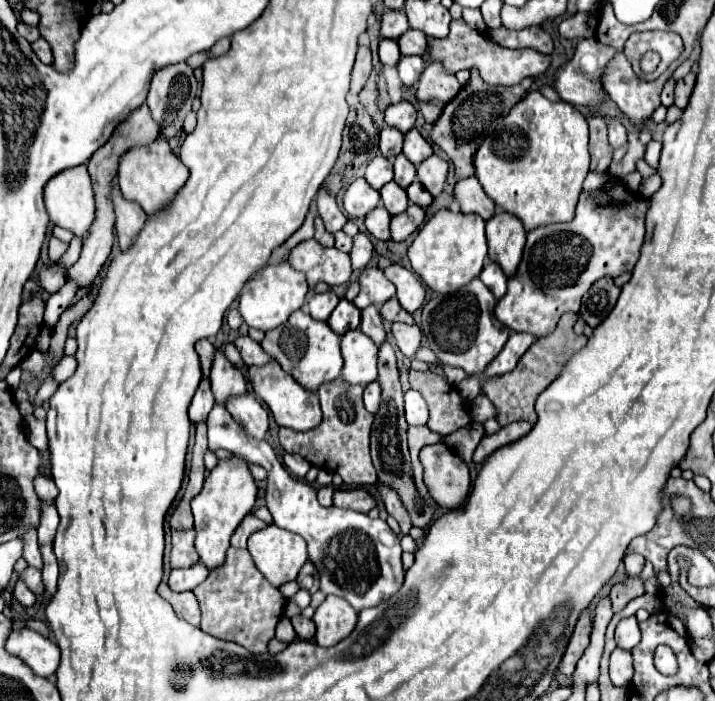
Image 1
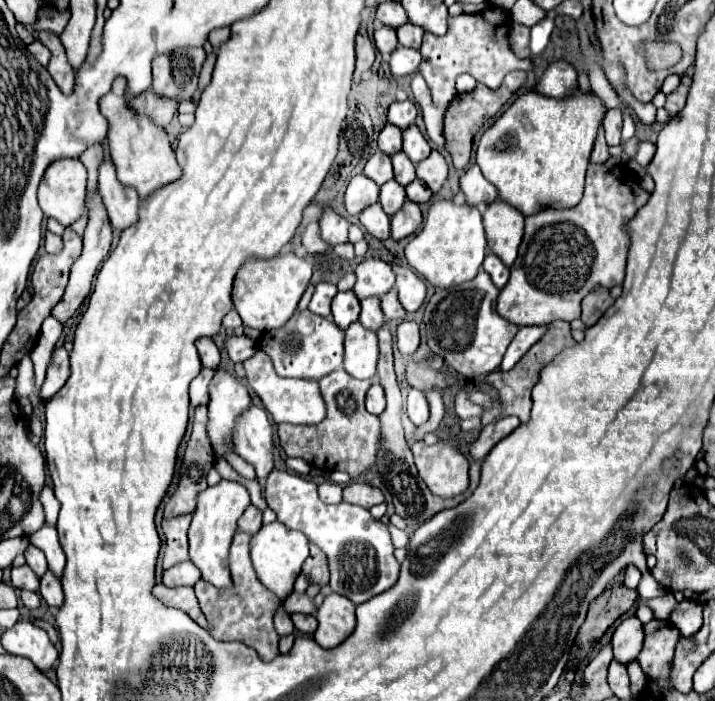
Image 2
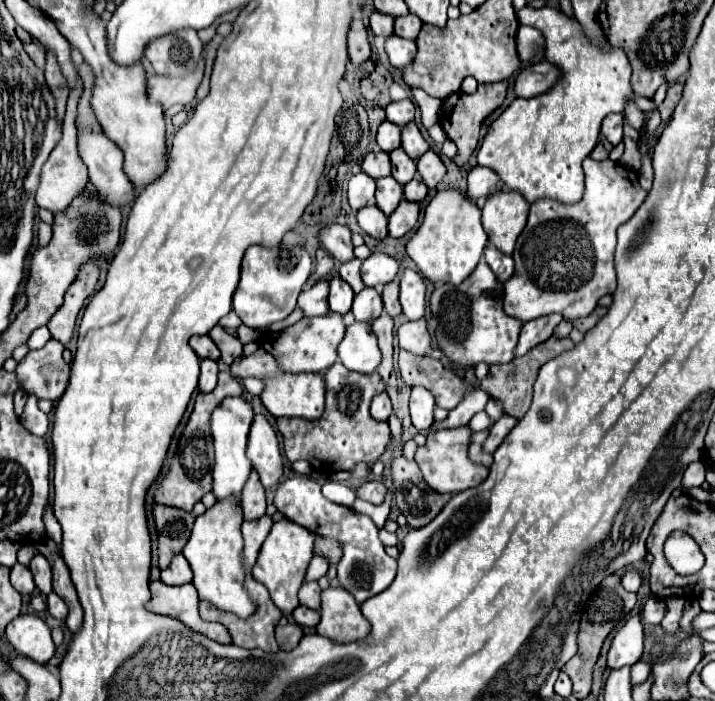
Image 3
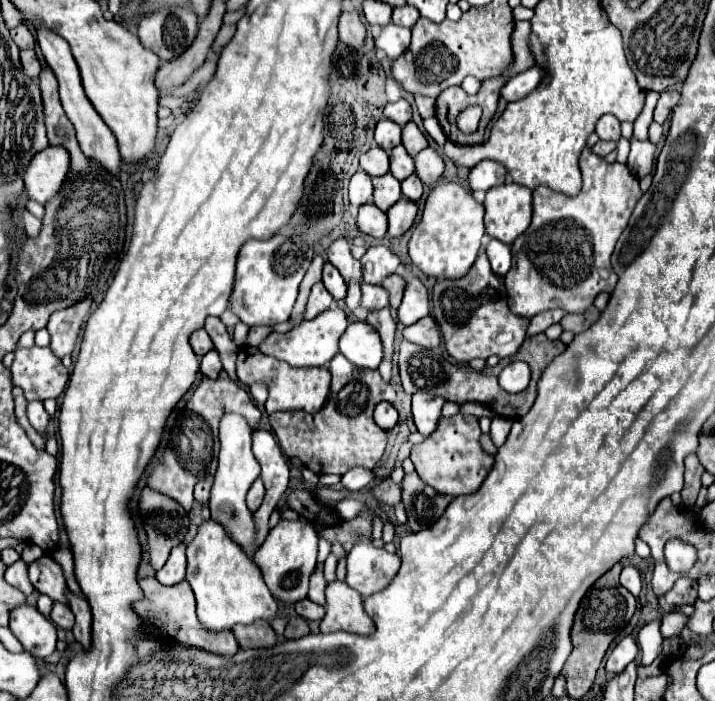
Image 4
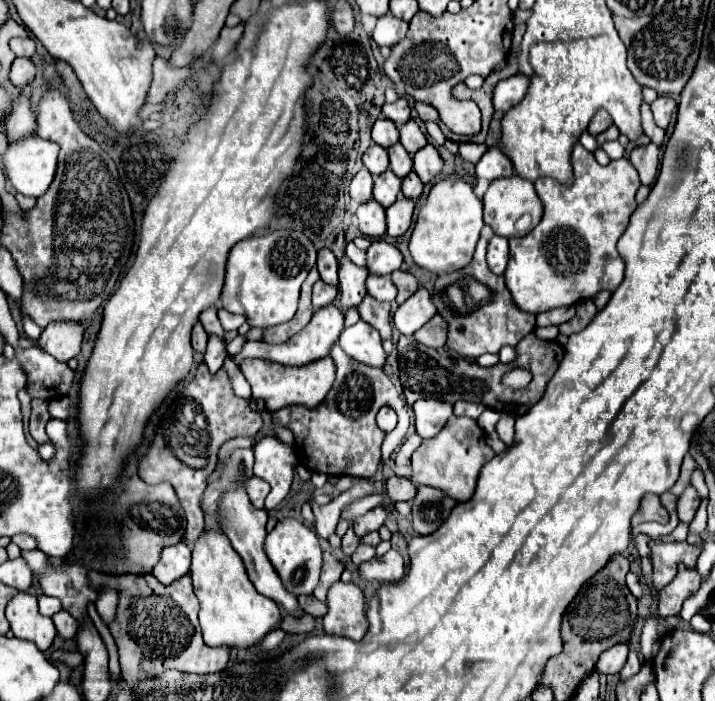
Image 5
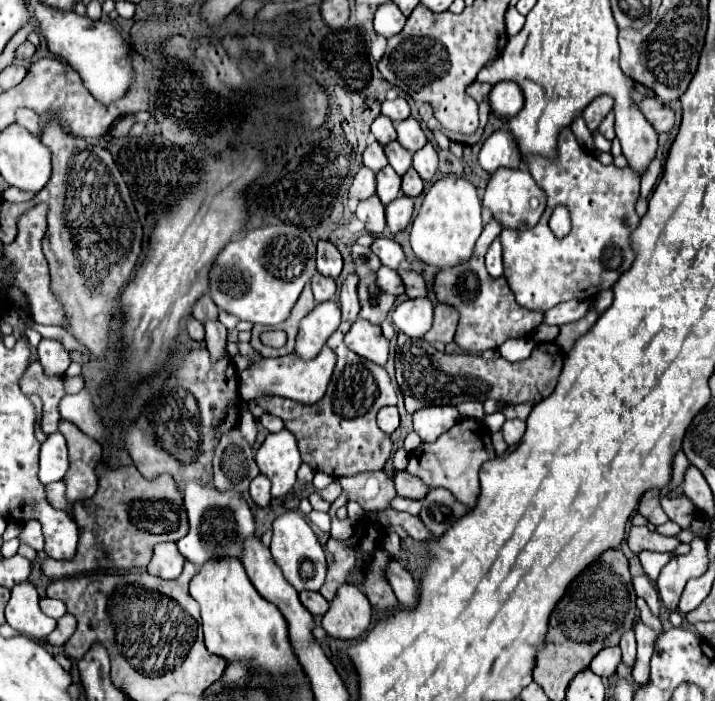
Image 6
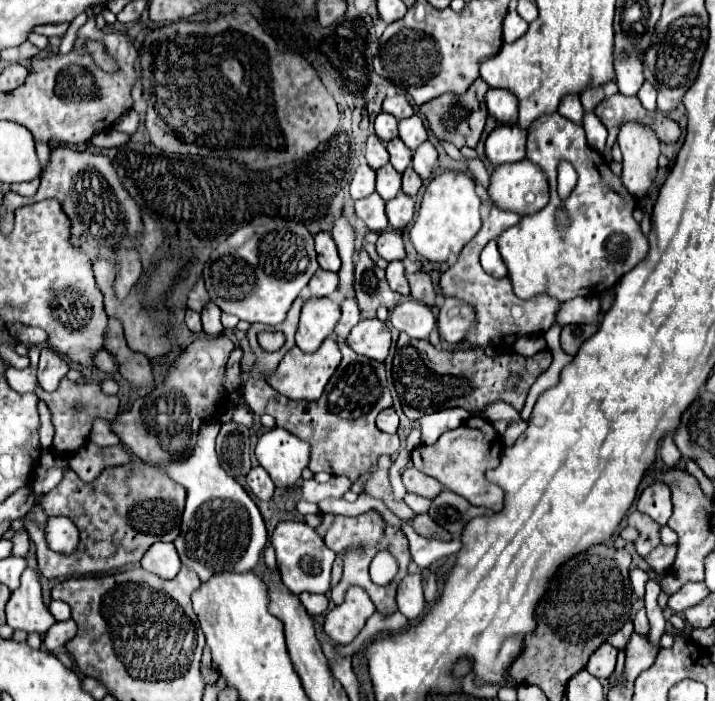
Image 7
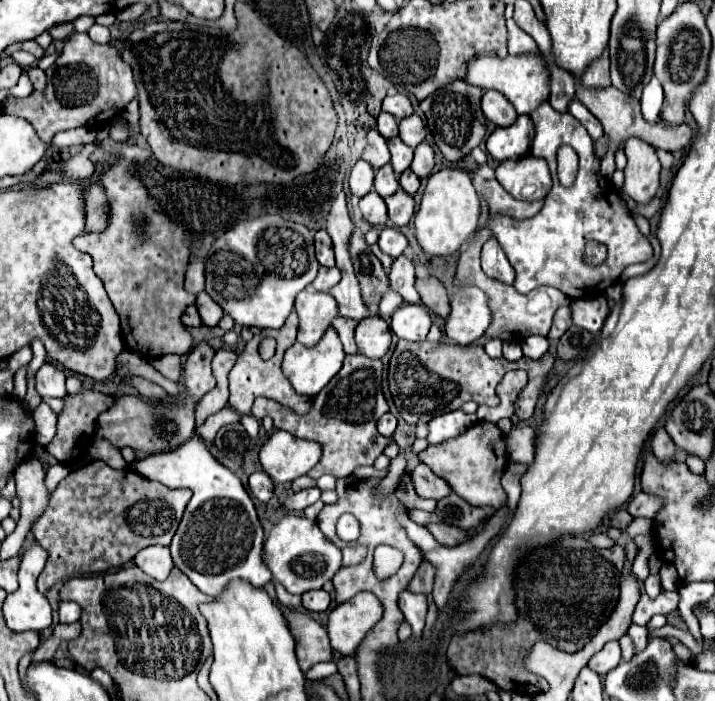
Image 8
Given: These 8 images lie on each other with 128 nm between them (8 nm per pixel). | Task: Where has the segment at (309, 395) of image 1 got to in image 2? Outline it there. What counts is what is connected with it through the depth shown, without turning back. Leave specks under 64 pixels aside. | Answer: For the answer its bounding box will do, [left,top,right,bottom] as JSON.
[244,350,326,424]

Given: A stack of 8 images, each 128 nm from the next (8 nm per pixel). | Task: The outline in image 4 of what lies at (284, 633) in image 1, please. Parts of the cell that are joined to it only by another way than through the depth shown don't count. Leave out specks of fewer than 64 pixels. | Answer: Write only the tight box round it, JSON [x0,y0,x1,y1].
[256,520,318,602]

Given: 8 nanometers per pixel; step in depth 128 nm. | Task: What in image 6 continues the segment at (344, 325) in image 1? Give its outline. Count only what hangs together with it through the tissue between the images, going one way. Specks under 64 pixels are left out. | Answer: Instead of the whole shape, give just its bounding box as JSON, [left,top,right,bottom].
[316,240,342,278]

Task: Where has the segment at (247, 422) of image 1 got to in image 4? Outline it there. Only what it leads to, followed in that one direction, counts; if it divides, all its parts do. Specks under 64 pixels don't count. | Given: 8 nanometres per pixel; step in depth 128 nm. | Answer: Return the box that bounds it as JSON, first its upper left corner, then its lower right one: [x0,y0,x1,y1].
[252,430,288,544]

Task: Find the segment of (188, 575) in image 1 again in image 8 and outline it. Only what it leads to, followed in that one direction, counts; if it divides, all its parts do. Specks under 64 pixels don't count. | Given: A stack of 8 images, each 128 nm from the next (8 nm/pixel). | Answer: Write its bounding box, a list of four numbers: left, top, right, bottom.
[134,546,174,580]

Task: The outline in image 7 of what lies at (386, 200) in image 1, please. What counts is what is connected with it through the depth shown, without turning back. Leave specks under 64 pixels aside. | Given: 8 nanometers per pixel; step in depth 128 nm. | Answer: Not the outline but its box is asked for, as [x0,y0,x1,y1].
[376,164,402,200]

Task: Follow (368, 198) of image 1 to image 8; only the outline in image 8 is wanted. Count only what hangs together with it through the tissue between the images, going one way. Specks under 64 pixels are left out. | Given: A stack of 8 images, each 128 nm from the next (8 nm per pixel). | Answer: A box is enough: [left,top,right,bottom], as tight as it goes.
[350,160,374,198]

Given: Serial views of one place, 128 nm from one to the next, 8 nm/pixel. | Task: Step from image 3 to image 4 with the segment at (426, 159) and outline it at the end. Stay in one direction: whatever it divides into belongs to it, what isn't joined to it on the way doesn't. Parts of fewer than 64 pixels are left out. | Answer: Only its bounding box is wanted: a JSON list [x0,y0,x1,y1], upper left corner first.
[414,148,444,186]

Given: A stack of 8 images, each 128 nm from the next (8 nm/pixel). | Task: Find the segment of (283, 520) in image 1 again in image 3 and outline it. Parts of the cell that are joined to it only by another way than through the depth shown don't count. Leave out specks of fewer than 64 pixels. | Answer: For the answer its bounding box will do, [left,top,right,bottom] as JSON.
[274,476,396,604]

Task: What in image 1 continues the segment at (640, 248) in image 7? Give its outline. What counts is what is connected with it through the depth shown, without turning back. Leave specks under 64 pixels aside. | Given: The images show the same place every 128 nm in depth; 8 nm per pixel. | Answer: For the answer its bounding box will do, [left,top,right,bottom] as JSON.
[494,182,648,338]

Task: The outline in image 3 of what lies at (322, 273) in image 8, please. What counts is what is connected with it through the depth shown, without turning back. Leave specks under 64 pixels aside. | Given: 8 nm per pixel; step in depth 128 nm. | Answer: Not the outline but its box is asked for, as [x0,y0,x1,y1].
[298,280,328,318]

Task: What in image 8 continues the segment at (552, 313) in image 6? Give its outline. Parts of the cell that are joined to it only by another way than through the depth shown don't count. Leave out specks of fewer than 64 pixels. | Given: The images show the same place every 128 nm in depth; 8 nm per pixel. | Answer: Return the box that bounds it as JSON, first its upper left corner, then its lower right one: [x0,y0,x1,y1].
[572,298,610,334]

